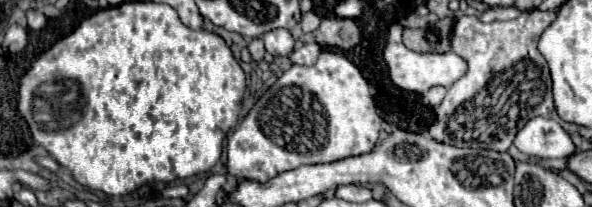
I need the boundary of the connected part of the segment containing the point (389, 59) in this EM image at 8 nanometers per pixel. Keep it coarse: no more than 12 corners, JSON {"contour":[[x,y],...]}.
{"contour":[[402,26],[388,28],[384,62],[390,80],[422,94],[452,86],[466,62],[454,54],[418,54]]}

